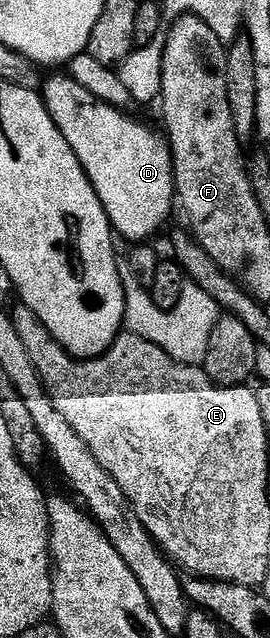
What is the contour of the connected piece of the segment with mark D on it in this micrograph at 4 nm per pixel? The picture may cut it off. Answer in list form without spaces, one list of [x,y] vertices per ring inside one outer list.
[[[62,78],[45,79],[44,85],[41,87],[40,93],[43,100],[46,101],[47,106],[50,107],[50,115],[56,124],[56,128],[60,128],[60,132],[64,136],[64,140],[68,140],[68,144],[72,144],[72,152],[76,152],[76,156],[80,160],[80,164],[84,168],[84,172],[88,176],[88,180],[92,184],[92,188],[96,192],[96,196],[100,200],[100,204],[104,208],[104,212],[108,216],[110,225],[119,239],[127,238],[127,243],[142,244],[165,224],[170,218],[170,213],[176,210],[176,195],[174,192],[174,156],[170,153],[170,147],[167,139],[160,136],[150,126],[145,126],[142,122],[137,122],[132,115],[126,114],[130,112],[123,112],[119,107],[109,106],[104,100],[100,100],[96,96],[92,96],[92,92],[88,92],[88,88],[80,88],[80,84],[76,80],[65,82]]]

